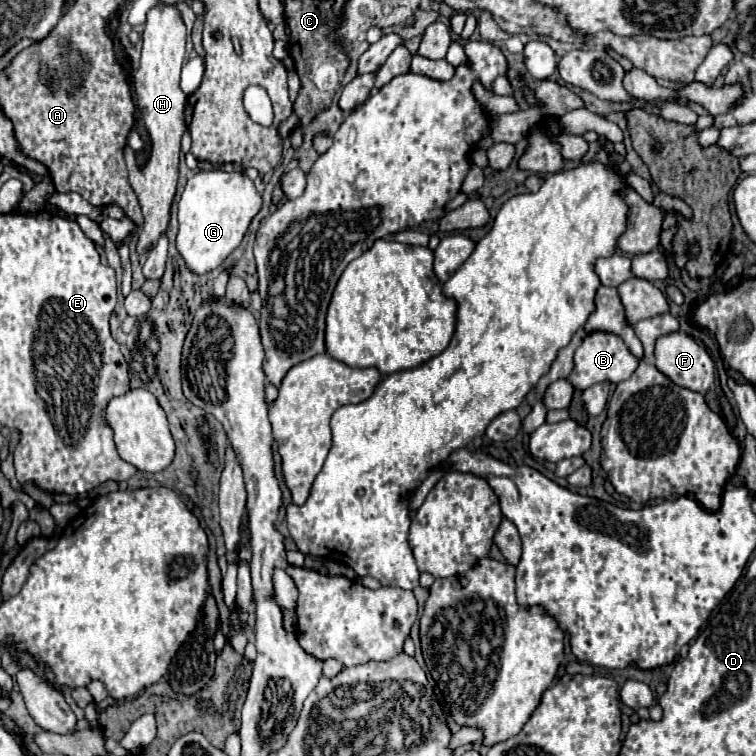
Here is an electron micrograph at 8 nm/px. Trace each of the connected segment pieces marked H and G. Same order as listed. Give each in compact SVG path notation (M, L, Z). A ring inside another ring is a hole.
M159 4L147 12L147 22L143 30L143 52L139 70L133 74L133 88L137 96L139 114L145 122L149 134L149 154L143 162L141 170L129 174L131 186L143 206L143 230L139 232L137 240L137 254L145 254L159 236L167 230L169 224L169 208L176 194L178 182L178 166L181 154L181 138L185 132L183 108L187 102L185 92L179 88L179 74L181 74L185 58L185 36L187 28L181 20L181 12L177 4Z
M201 170L185 186L177 204L179 232L177 252L187 270L207 274L215 270L243 240L253 216L261 210L261 194L255 184L241 172Z

